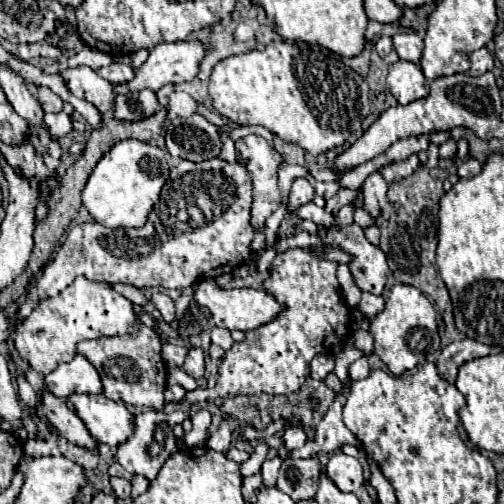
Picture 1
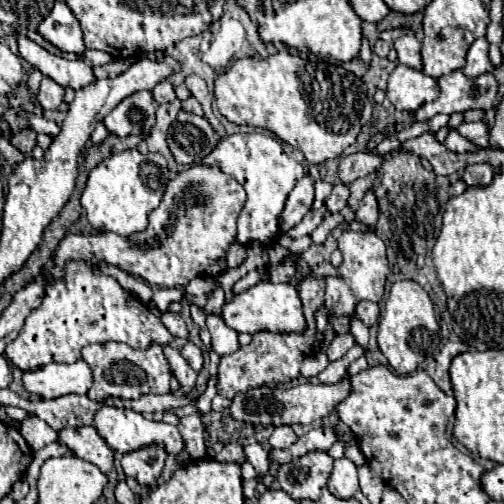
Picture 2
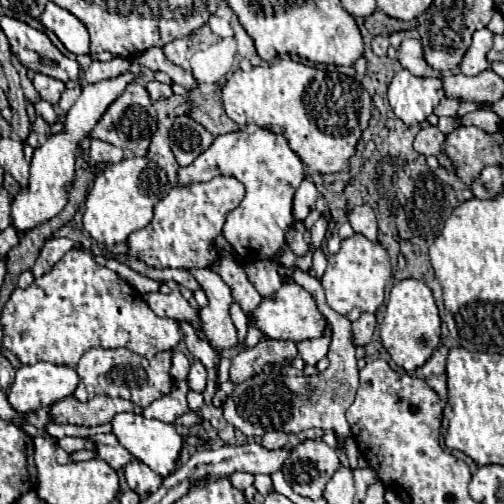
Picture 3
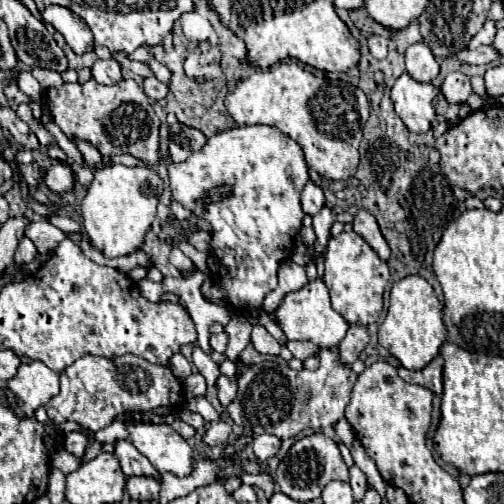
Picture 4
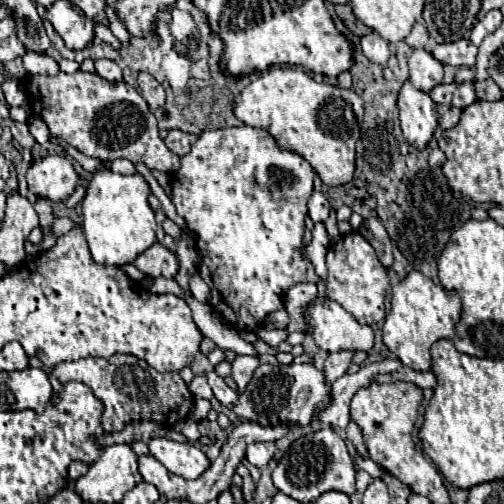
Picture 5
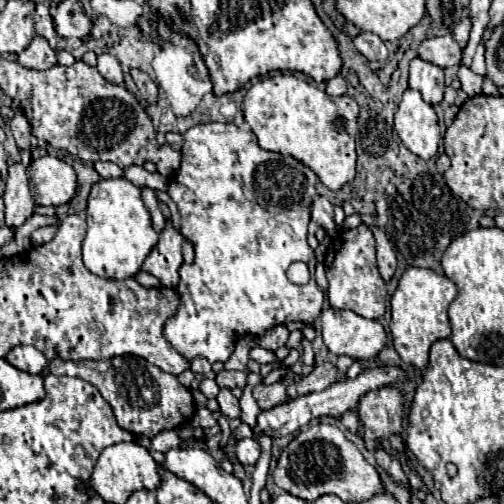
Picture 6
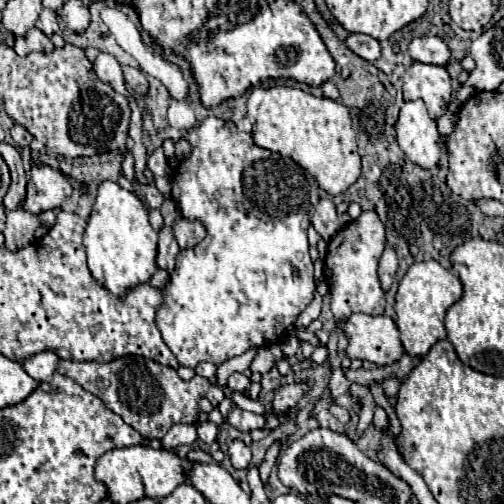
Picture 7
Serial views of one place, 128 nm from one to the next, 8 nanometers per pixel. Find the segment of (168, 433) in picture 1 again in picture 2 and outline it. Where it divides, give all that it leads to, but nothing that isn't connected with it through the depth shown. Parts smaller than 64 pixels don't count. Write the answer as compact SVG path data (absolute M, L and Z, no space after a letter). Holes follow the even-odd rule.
M212 376L212 378L208 380L208 388L206 388L206 392L204 392L204 394L202 394L202 398L198 400L198 412L202 412L202 414L210 412L210 400L212 400L212 398L214 398L214 394L216 394L214 382L216 382L216 376ZM162 444L144 446L124 454L122 468L124 468L124 474L136 478L140 486L148 486L160 476L166 458L168 458L168 452Z

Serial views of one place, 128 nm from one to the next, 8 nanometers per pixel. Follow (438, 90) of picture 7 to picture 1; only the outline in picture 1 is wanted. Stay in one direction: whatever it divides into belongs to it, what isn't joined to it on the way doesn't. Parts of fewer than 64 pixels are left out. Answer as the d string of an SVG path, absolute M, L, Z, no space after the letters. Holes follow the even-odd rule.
M400 32L392 36L394 40L394 50L398 52L400 60L408 60L418 64L422 50L424 50L424 40L416 32Z

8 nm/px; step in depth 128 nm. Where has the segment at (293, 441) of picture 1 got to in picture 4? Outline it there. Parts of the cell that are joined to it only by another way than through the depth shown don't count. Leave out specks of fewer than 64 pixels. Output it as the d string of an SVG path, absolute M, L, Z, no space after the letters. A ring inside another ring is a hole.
M260 434L254 438L254 454L260 462L266 462L268 458L272 458L278 450L280 450L280 438L272 436L272 434Z

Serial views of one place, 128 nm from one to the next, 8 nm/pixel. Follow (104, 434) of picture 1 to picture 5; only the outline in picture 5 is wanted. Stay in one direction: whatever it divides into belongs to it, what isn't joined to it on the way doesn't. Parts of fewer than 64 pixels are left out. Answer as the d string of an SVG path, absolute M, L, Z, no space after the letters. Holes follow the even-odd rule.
M152 438L146 442L150 454L164 464L164 468L182 478L198 478L208 468L208 458L190 442L176 442L172 438Z

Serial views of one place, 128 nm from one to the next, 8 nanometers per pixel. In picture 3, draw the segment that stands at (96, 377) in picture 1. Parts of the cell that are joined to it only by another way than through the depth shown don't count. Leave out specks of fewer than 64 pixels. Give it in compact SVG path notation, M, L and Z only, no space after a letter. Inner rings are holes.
M40 362L22 366L8 392L8 402L18 412L32 412L72 396L80 384L76 368Z

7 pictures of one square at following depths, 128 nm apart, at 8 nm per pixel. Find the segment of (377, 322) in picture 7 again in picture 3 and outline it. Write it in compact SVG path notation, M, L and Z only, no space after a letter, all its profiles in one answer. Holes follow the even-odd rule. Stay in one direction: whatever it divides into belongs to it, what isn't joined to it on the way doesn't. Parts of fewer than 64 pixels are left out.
M316 248L314 250L313 256L313 270L316 270L316 276L318 278L322 278L322 274L324 274L326 270L326 264L328 264L328 260L326 254L324 254L324 250L322 248ZM283 283L276 294L262 298L256 310L248 316L248 322L250 326L256 326L260 332L264 332L268 338L292 340L292 342L318 338L324 334L324 328L326 328L326 320L316 308L316 302L304 288L296 283Z

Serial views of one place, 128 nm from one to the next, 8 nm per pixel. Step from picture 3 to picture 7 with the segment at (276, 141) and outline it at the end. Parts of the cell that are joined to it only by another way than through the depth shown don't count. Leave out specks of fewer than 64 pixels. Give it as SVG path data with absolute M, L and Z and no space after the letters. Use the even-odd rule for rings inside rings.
M216 116L206 118L200 126L194 126L190 130L184 132L184 138L190 142L192 146L192 154L188 158L184 158L180 162L180 166L174 172L174 180L172 180L172 198L178 204L178 210L182 214L182 218L186 220L198 220L204 228L206 228L206 238L192 248L192 254L180 254L176 256L176 268L170 274L170 282L164 286L164 304L156 314L156 326L162 334L162 340L166 342L166 346L172 350L172 354L178 358L180 366L188 366L194 368L198 362L212 362L212 364L222 364L234 356L244 354L248 348L256 346L264 346L264 344L272 344L272 342L284 342L286 340L286 330L292 328L294 320L300 316L300 312L304 312L312 300L314 300L314 292L316 292L316 284L314 284L314 264L310 260L308 254L308 238L306 238L306 230L310 226L310 210L312 210L312 202L310 202L310 192L316 190L316 180L304 170L300 168L294 160L290 158L282 158L276 152L264 150L260 146L254 144L252 136L248 132L240 132L234 122L230 120L222 120ZM292 268L300 268L300 276L296 278L292 274Z

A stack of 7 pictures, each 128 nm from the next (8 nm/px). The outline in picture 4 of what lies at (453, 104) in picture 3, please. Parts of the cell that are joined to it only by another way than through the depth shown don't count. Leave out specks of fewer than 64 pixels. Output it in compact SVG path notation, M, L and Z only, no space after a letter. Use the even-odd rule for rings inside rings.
M450 72L444 78L442 94L444 94L444 98L446 98L448 104L464 104L466 98L472 94L470 80L462 72Z

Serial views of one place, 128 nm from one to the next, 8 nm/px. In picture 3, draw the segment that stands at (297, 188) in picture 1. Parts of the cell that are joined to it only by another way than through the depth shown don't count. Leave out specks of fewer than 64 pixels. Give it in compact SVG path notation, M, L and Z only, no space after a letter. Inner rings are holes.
M304 178L294 194L294 210L292 210L294 218L304 220L308 212L316 206L316 198L318 198L318 190L314 188L314 182L310 178Z

